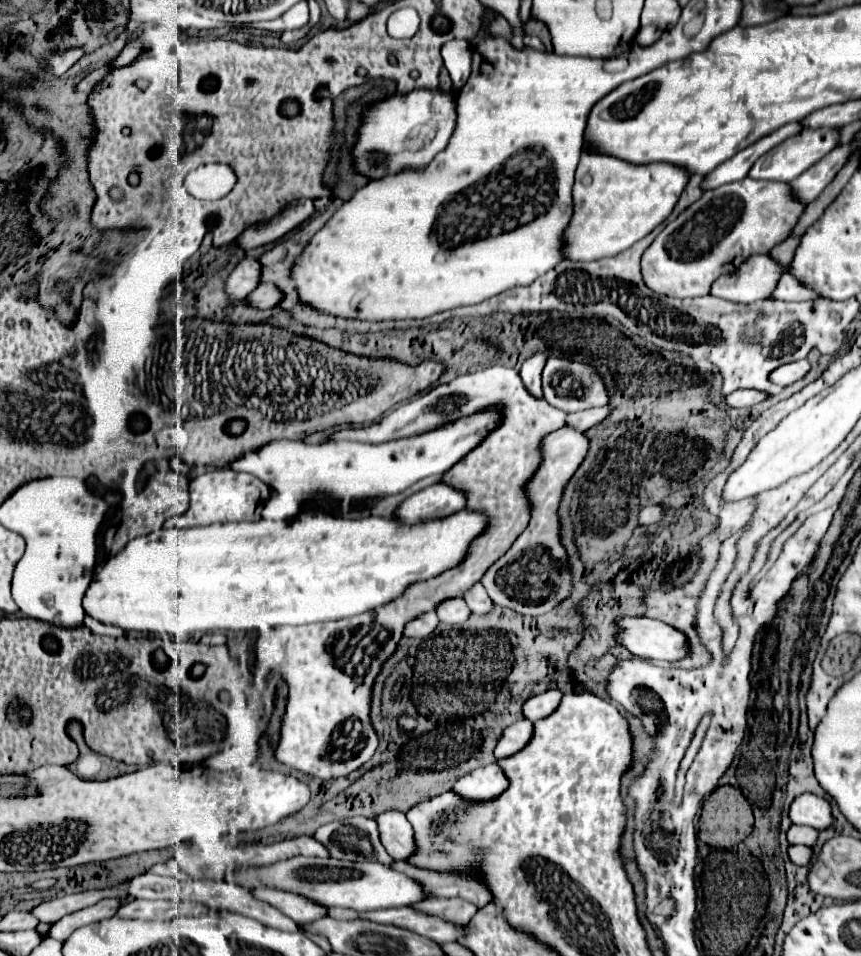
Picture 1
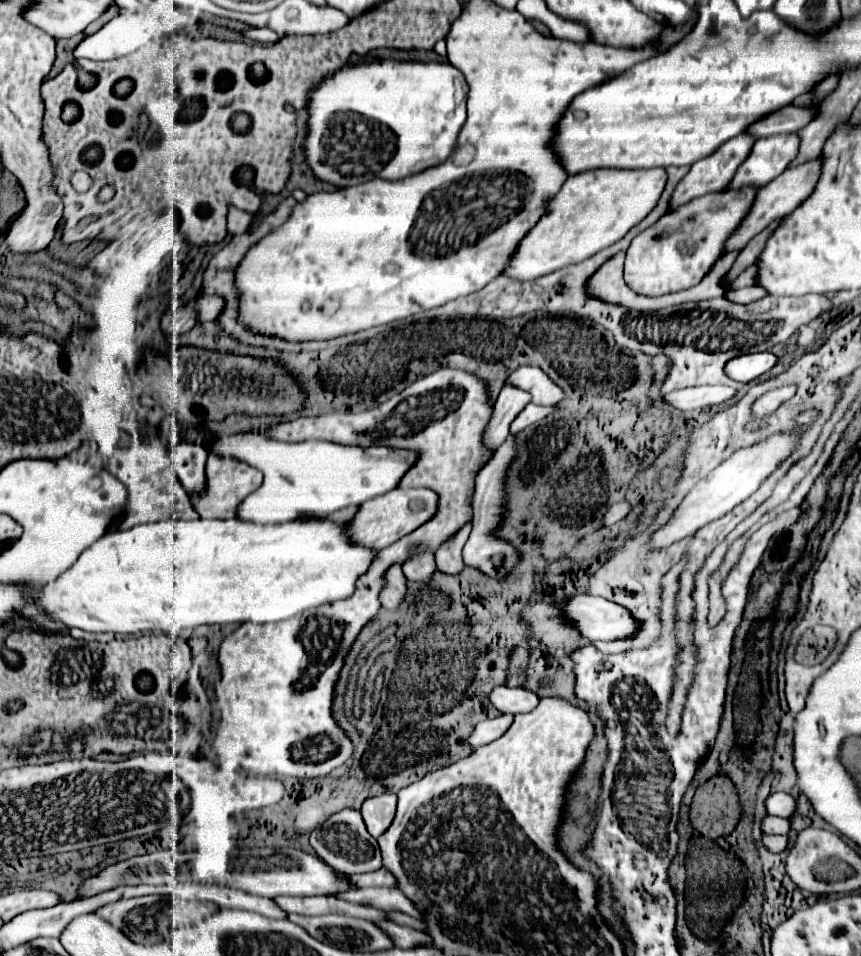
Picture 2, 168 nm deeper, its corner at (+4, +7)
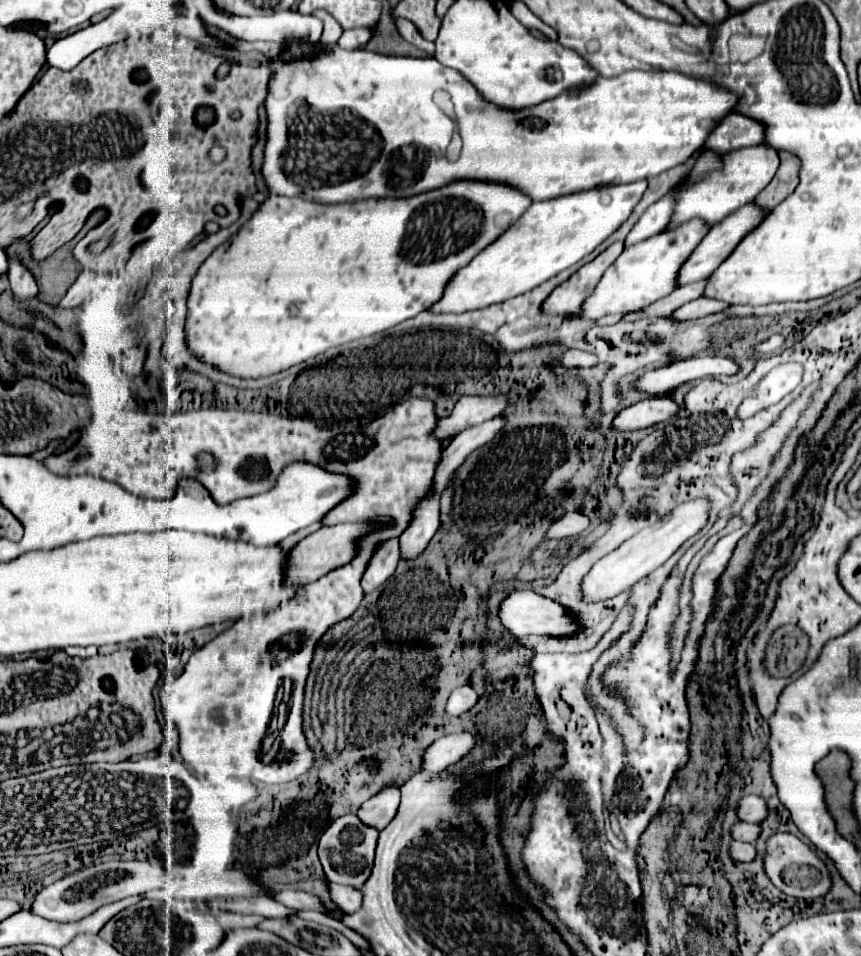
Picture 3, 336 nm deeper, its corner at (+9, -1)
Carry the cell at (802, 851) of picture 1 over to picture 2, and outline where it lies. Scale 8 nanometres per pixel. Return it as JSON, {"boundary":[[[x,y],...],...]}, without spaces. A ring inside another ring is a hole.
{"boundary":[[[763,836],[761,842],[769,852],[783,852],[787,848],[787,836]]]}

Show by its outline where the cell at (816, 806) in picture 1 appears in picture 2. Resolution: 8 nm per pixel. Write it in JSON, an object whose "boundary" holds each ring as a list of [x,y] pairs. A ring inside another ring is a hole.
{"boundary":[[[775,792],[775,794],[769,794],[767,796],[765,810],[771,816],[789,818],[795,812],[795,800],[789,794],[785,794],[785,792]]]}

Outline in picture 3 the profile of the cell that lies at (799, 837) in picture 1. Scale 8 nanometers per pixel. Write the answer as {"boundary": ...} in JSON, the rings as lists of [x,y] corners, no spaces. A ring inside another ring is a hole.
{"boundary":[[[738,822],[732,826],[732,836],[734,840],[740,842],[756,842],[760,838],[760,824],[748,824],[748,822]]]}

